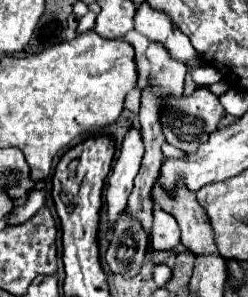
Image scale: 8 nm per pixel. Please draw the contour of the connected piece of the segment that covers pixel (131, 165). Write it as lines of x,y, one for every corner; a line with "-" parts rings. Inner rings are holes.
132,128
122,142
120,158
116,160
112,174
108,178
108,188
106,188
108,230
114,228
120,214
126,210
126,202
128,202
128,196
132,192
134,176
140,170
142,152
144,152
144,144
140,140
140,132
136,128

